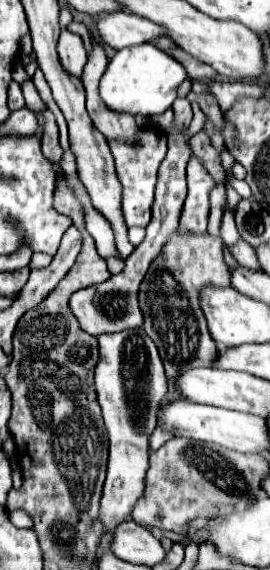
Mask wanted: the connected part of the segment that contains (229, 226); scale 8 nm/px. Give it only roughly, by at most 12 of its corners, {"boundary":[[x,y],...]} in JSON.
{"boundary":[[228,201],[220,225],[220,237],[226,245],[238,241],[234,214]]}

